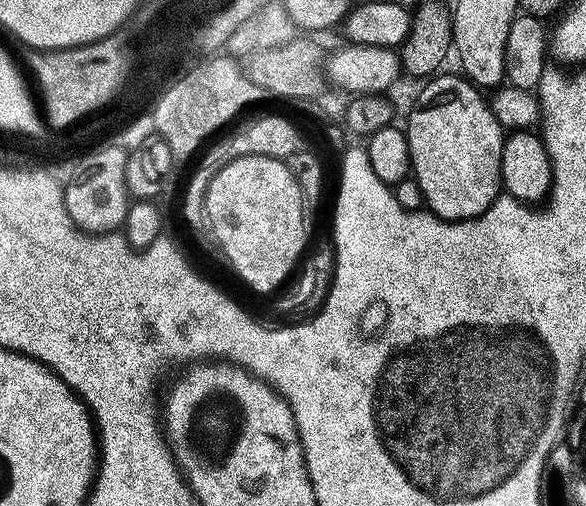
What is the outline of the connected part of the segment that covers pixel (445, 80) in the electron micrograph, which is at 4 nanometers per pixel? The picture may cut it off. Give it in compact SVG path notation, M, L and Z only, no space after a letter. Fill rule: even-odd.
M436 74L422 84L423 92L420 93L407 123L405 122L411 170L413 177L421 185L421 193L425 193L426 210L432 215L452 221L475 219L485 213L485 209L489 209L491 202L501 194L501 153L505 132L497 117L493 117L491 104L480 88L462 74L443 74Z

